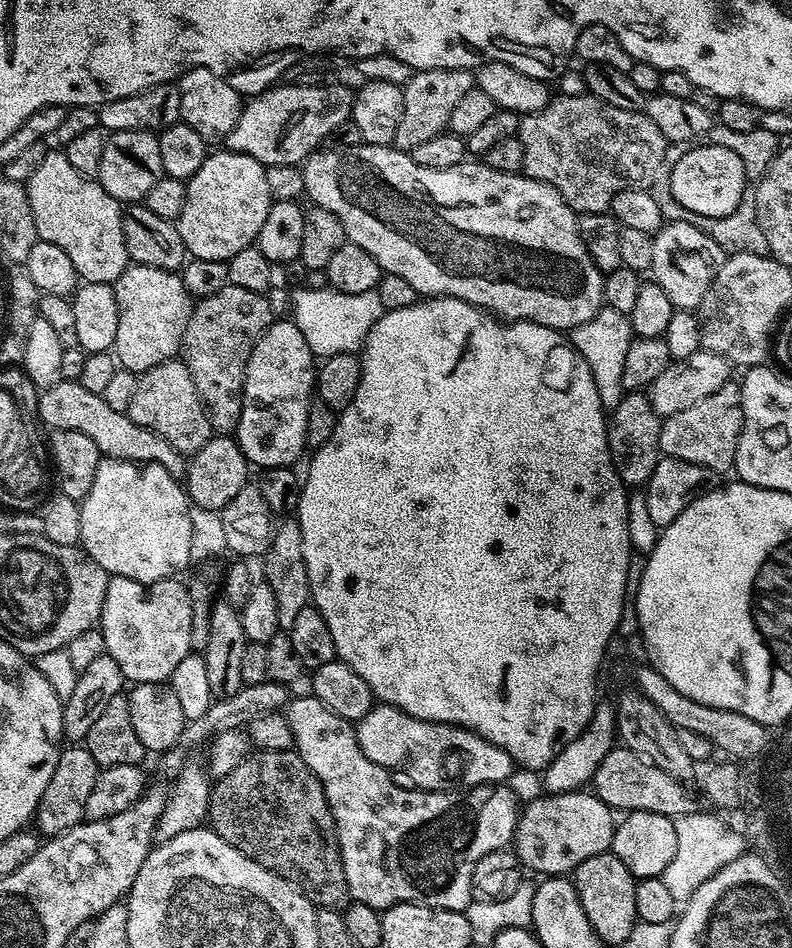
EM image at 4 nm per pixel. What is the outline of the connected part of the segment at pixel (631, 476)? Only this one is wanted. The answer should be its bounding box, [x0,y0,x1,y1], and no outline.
[608,390,662,486]

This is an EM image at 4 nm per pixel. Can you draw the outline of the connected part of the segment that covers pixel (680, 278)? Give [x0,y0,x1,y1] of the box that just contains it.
[650,222,725,310]

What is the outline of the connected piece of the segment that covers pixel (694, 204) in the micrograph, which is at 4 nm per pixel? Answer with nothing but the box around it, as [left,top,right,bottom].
[671,143,748,217]

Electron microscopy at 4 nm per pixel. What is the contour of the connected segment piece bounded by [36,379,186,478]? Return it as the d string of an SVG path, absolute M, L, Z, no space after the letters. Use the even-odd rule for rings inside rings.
M61 379L60 383L43 389L39 393L40 401L36 404L36 412L48 430L78 430L78 434L86 434L94 446L98 446L101 457L110 460L130 460L134 464L157 464L168 471L171 476L180 478L186 472L185 457L170 442L166 442L158 434L138 426L128 417L127 412L113 410L106 406L103 396L90 394L86 386L75 379Z

